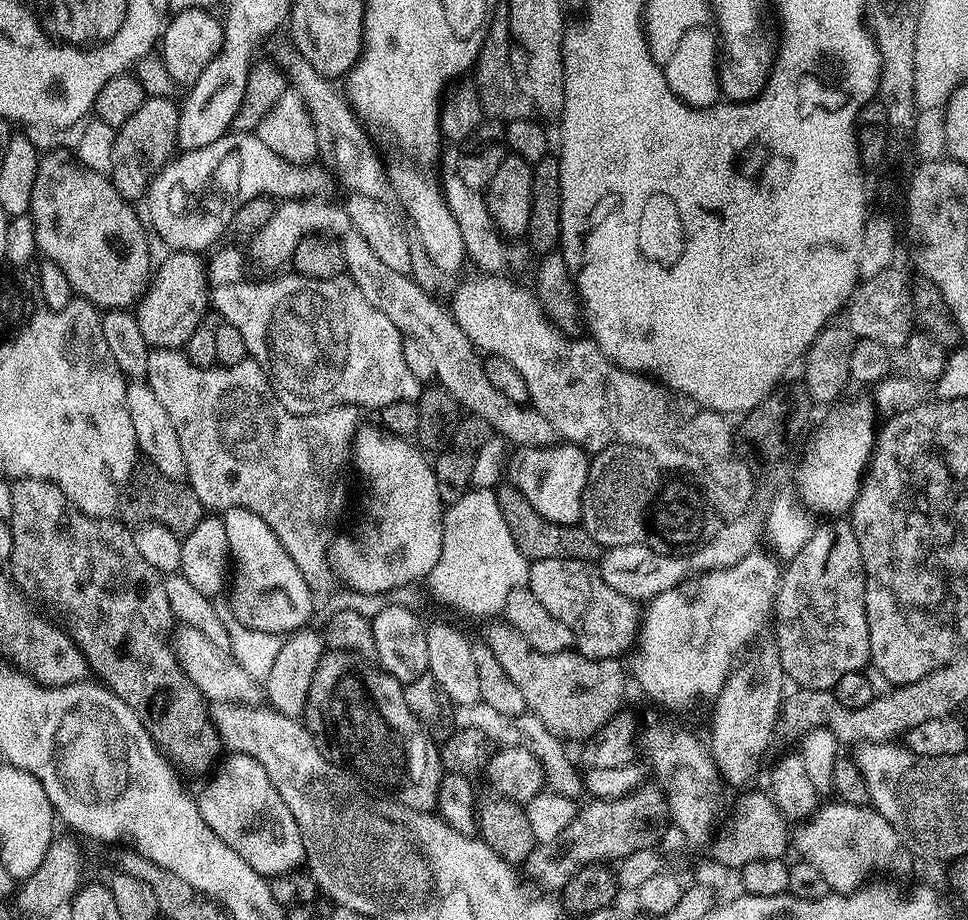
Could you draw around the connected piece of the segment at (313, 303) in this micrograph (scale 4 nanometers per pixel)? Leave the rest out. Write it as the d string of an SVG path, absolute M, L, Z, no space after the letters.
M291 275L280 276L277 280L270 281L269 284L241 282L230 286L218 286L212 288L210 292L210 304L214 312L220 315L219 319L223 323L233 324L234 327L242 330L242 338L246 338L249 357L258 361L266 369L269 377L278 385L280 401L282 406L286 406L288 412L293 412L296 416L309 416L311 412L321 412L324 408L333 408L339 404L354 404L361 410L367 410L367 408L379 410L385 408L390 402L417 401L420 399L422 385L418 378L414 378L414 370L410 370L410 366L406 362L406 354L404 353L405 337L398 330L398 326L394 326L394 322L390 322L390 318L386 318L386 314L382 314L382 310L377 310L366 299L366 294L362 290L358 290L358 286L351 278L343 275L332 276L328 280L313 280L310 276Z

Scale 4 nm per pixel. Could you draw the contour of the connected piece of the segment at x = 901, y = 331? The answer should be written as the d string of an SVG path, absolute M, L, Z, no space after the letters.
M893 266L863 281L846 305L846 327L857 338L874 338L890 350L903 349L914 331L914 306L912 305L912 280Z

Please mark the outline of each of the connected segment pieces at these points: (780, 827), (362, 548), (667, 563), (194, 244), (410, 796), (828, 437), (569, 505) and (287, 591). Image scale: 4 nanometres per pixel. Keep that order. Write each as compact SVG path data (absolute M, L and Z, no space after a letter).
M748 792L736 804L728 829L712 844L711 859L728 867L741 869L758 858L781 858L790 848L790 824L771 795Z
M379 426L361 427L352 440L352 464L354 472L372 491L368 500L368 516L372 519L372 537L369 540L355 540L352 536L341 535L332 545L330 553L332 570L356 592L372 596L375 592L392 592L407 584L420 584L430 574L442 554L443 522L446 505L438 494L436 469L429 458L411 439L392 436Z
M752 515L737 516L721 523L710 542L698 546L686 556L663 556L644 542L607 549L598 564L600 577L606 582L606 586L618 590L618 594L626 594L626 598L637 602L653 600L658 594L678 586L691 576L729 568L734 566L734 562L742 562L746 554L757 551L759 544L756 543L760 538L762 540L762 520L760 516Z
M235 130L228 135L218 138L210 146L202 146L202 150L181 151L180 157L173 164L165 163L160 171L152 178L146 193L146 205L148 204L148 216L150 228L157 232L169 245L169 249L177 252L203 253L203 248L211 249L217 243L220 235L229 231L234 214L259 196L269 198L316 198L328 188L328 176L316 166L303 164L291 164L286 162L266 142L262 142L256 135L250 132L237 132Z
M325 651L318 670L314 670L314 682L310 682L310 698L302 720L322 754L333 762L343 762L369 789L377 788L381 797L410 810L436 812L438 790L446 775L440 765L437 741L428 735L422 722L414 718L410 706L406 706L404 685L373 661L349 652Z
M852 404L844 410L835 408L831 409L833 416L836 417L835 420L824 420L817 426L816 433L805 446L804 457L801 458L800 465L796 468L796 490L794 492L799 503L809 513L821 512L824 515L821 517L824 518L836 518L851 509L860 492L860 486L864 482L868 470L868 461L872 458L872 449L876 443L878 428L878 420L876 424L877 413L871 405L868 407L864 404Z
M557 442L550 448L516 448L511 453L506 476L511 484L524 495L526 502L530 502L530 506L534 506L534 510L542 514L542 518L559 524L580 524L582 494L586 490L589 463L589 453L578 445L567 442Z
M229 508L222 519L234 569L230 576L231 619L242 622L242 626L250 626L250 630L277 634L303 629L312 616L314 594L310 586L306 586L306 578L302 578L298 566L294 566L294 558L286 554L286 546L278 542L278 534L274 534L258 514L245 508Z

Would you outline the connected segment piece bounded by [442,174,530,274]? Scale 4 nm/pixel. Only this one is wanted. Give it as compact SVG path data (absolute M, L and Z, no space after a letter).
M449 174L442 180L444 200L450 206L454 218L458 222L458 228L462 230L462 242L468 251L467 259L472 260L480 267L484 274L516 274L528 264L530 248L527 243L513 242L511 239L501 236L496 228L494 218L490 218L488 202L483 191L466 186L462 178L455 174Z

